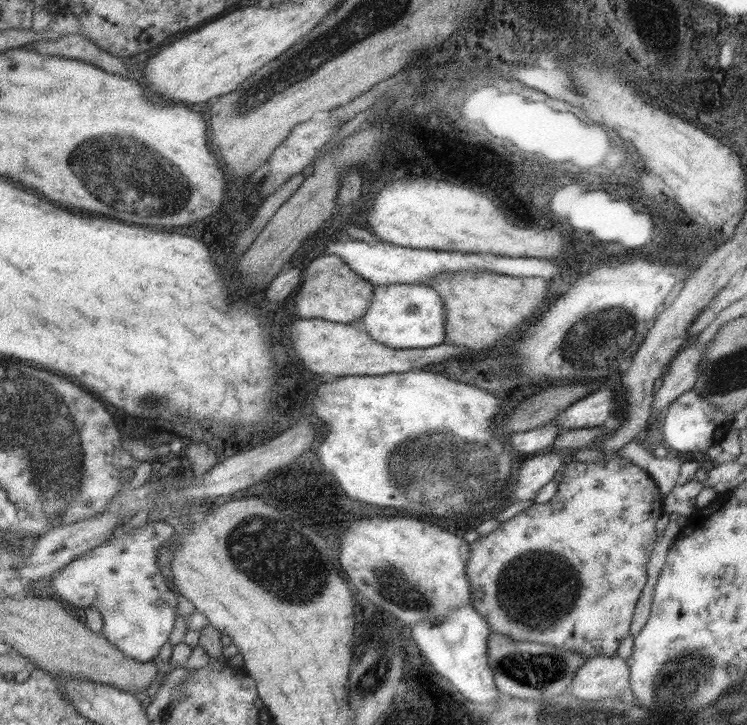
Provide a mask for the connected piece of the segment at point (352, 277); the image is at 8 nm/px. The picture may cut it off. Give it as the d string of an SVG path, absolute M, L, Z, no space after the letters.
M330 254L311 260L302 272L294 298L295 312L303 319L320 318L329 322L354 324L365 314L373 294L373 285L347 267L341 257Z

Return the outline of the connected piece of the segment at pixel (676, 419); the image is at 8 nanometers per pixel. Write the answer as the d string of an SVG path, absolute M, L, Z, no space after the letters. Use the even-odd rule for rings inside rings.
M695 391L683 392L669 403L662 424L662 438L665 446L675 451L695 451L718 444L730 428L731 416L721 411L717 405L699 397Z

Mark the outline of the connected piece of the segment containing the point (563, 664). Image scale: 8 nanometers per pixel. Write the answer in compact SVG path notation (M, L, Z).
M493 631L489 632L487 655L487 665L493 673L493 683L497 690L503 696L527 698L527 700L551 698L568 690L567 686L575 676L575 670L585 662L586 658L563 648L511 640Z

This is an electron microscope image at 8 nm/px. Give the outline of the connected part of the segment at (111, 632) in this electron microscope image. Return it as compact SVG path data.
M164 521L146 524L126 534L115 530L110 539L77 556L50 578L50 596L73 606L95 608L102 620L101 635L126 657L151 661L169 641L177 601L175 591L157 566L157 552L177 536Z

